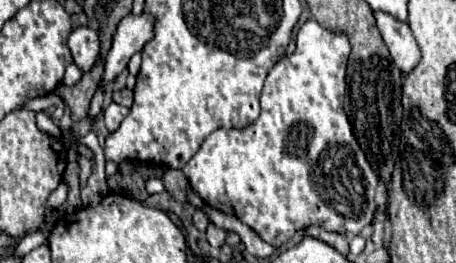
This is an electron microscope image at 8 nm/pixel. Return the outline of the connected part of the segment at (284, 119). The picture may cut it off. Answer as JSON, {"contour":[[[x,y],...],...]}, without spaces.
{"contour":[[[312,17],[300,27],[296,35],[296,51],[280,59],[266,77],[260,95],[260,117],[244,129],[216,129],[182,169],[192,189],[206,205],[235,215],[272,247],[282,247],[296,235],[296,231],[310,225],[320,225],[326,231],[354,237],[374,221],[378,173],[360,149],[342,109],[348,55],[350,43],[344,33],[324,29]]]}

